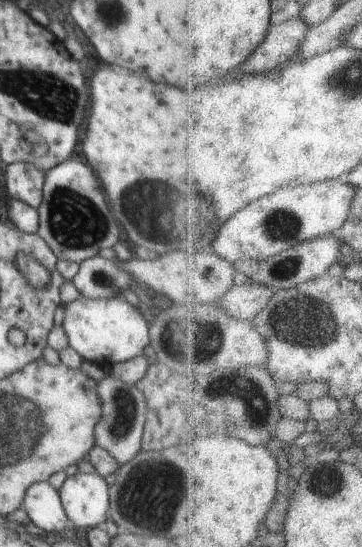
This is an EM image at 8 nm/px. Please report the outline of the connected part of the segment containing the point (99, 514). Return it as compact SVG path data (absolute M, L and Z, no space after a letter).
M96 472L67 477L59 494L70 526L91 530L109 518L109 485Z

